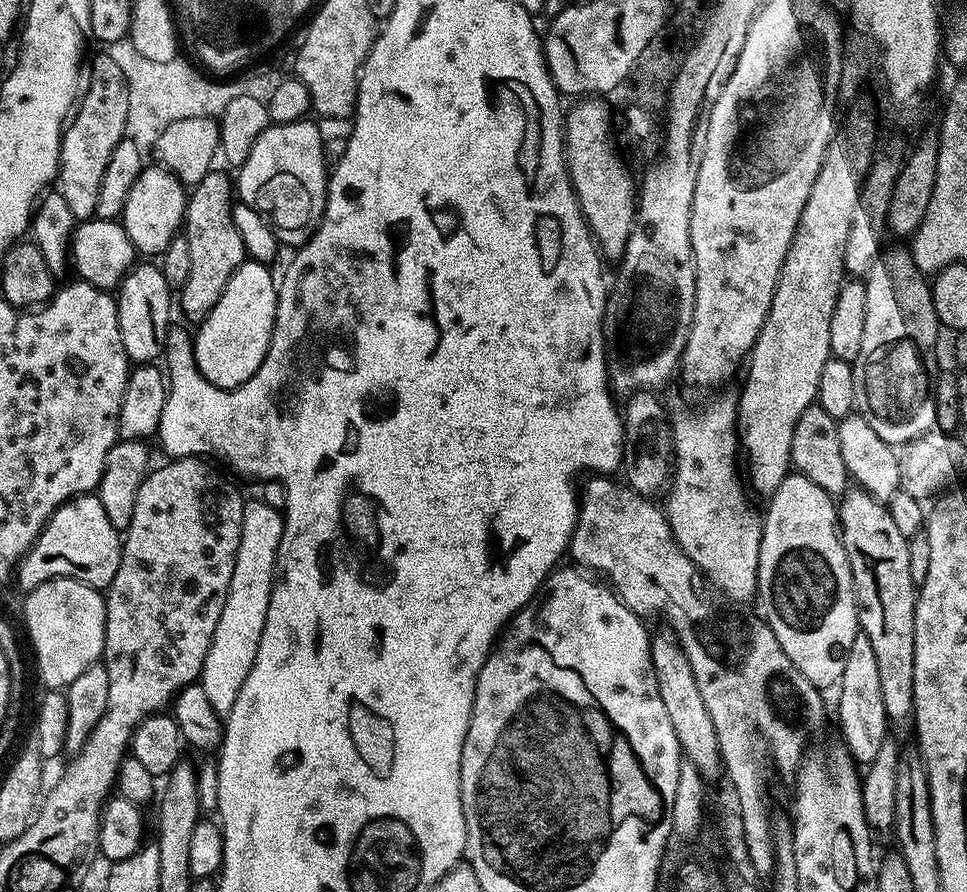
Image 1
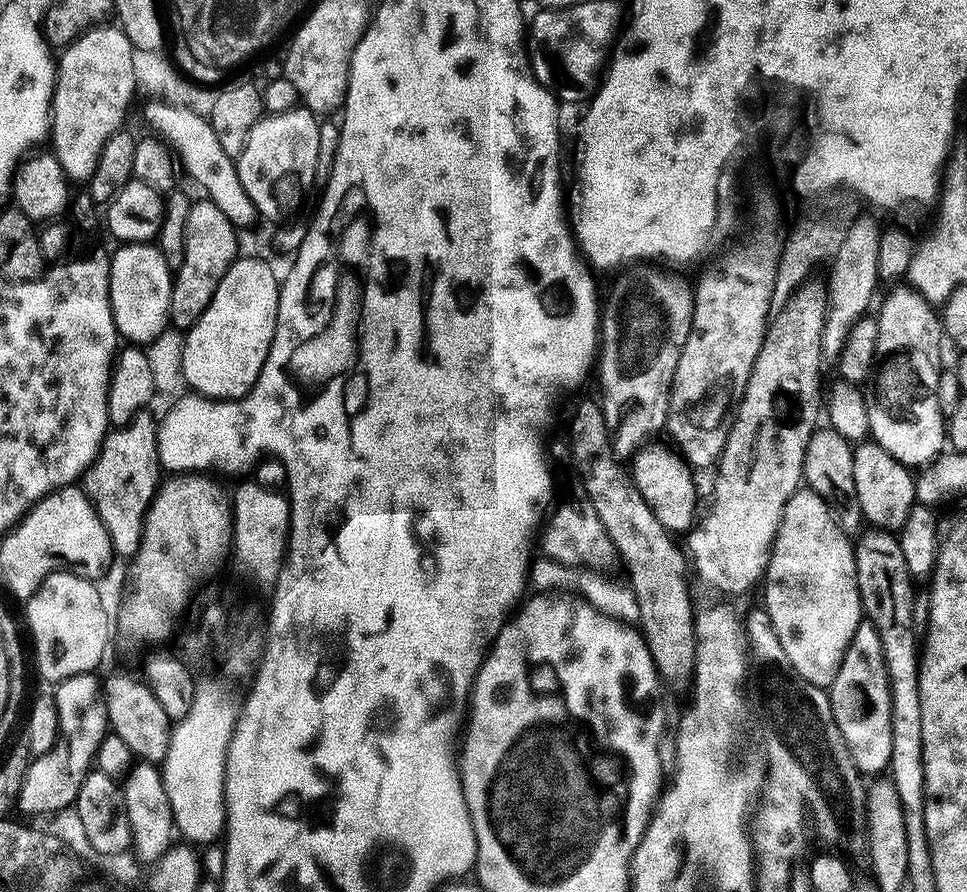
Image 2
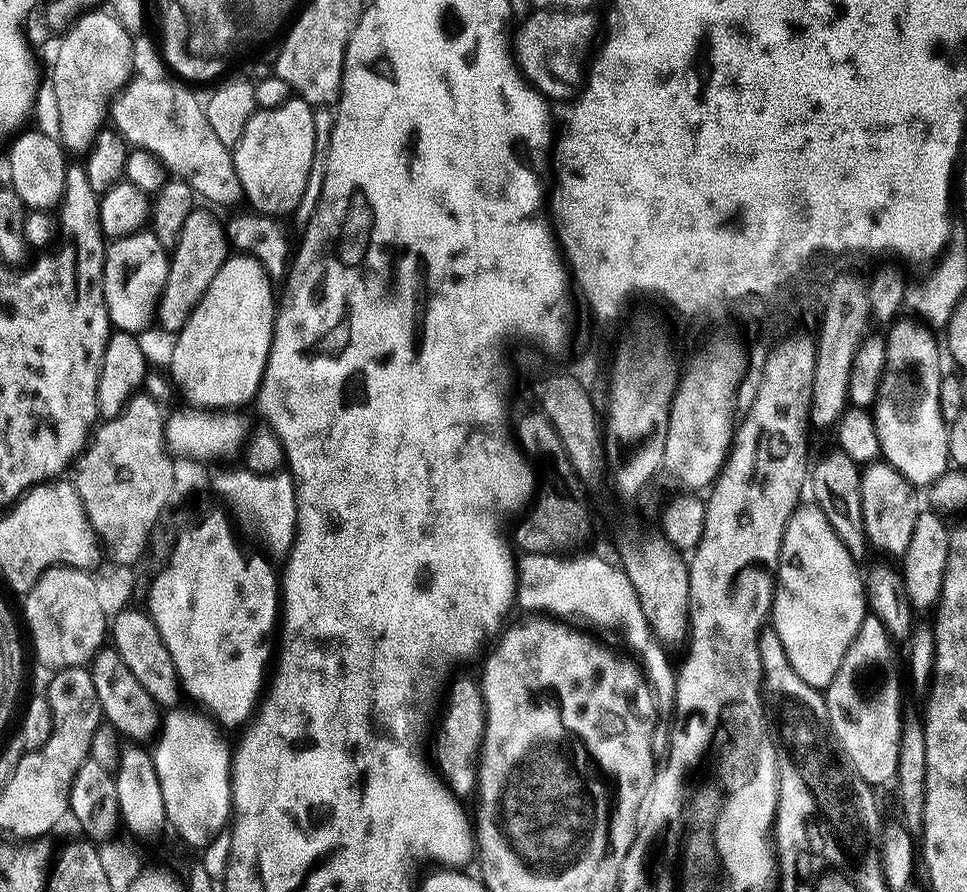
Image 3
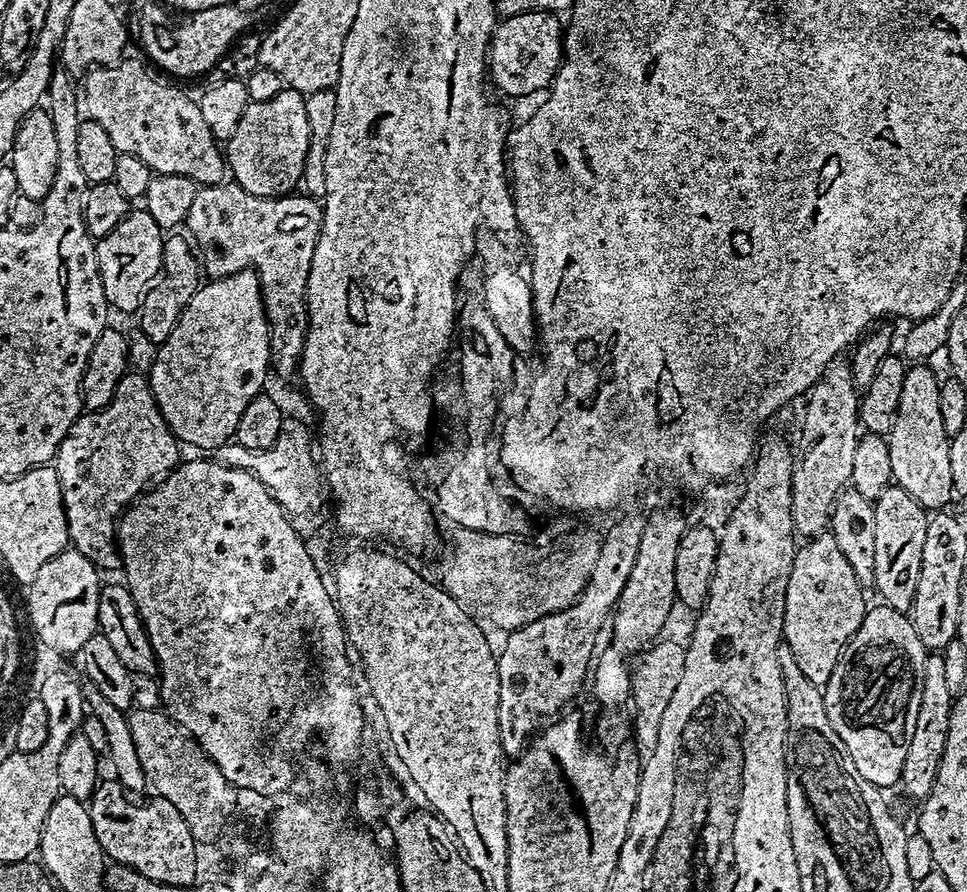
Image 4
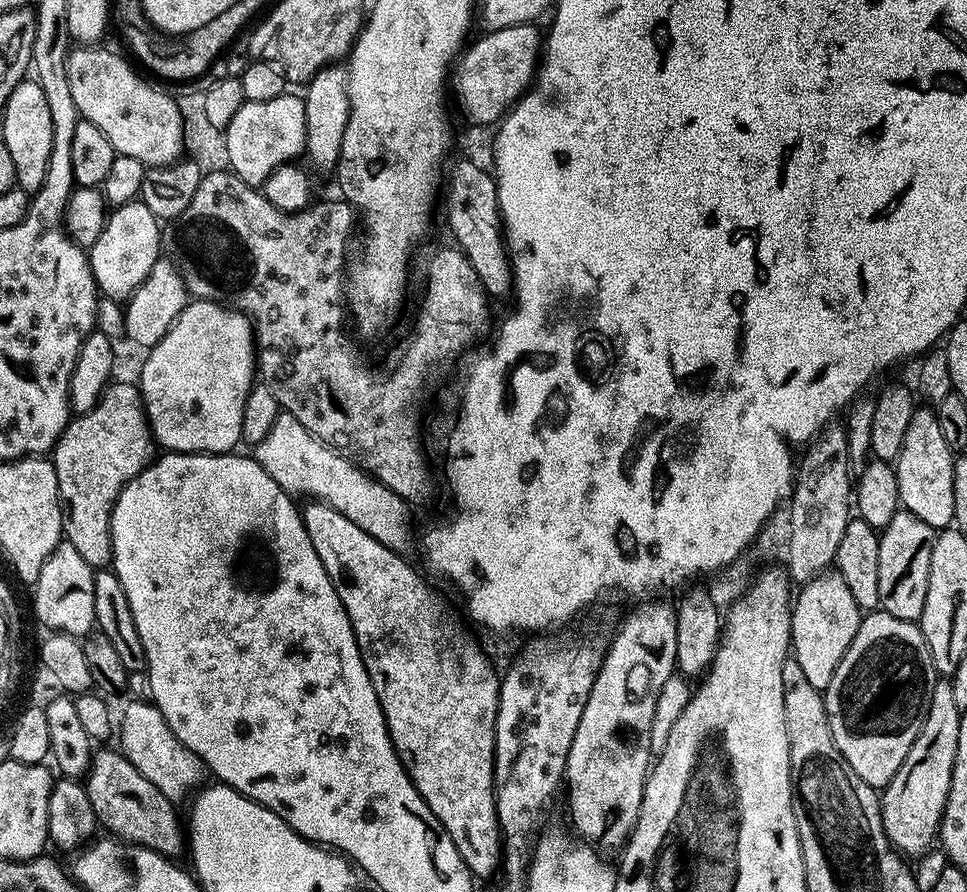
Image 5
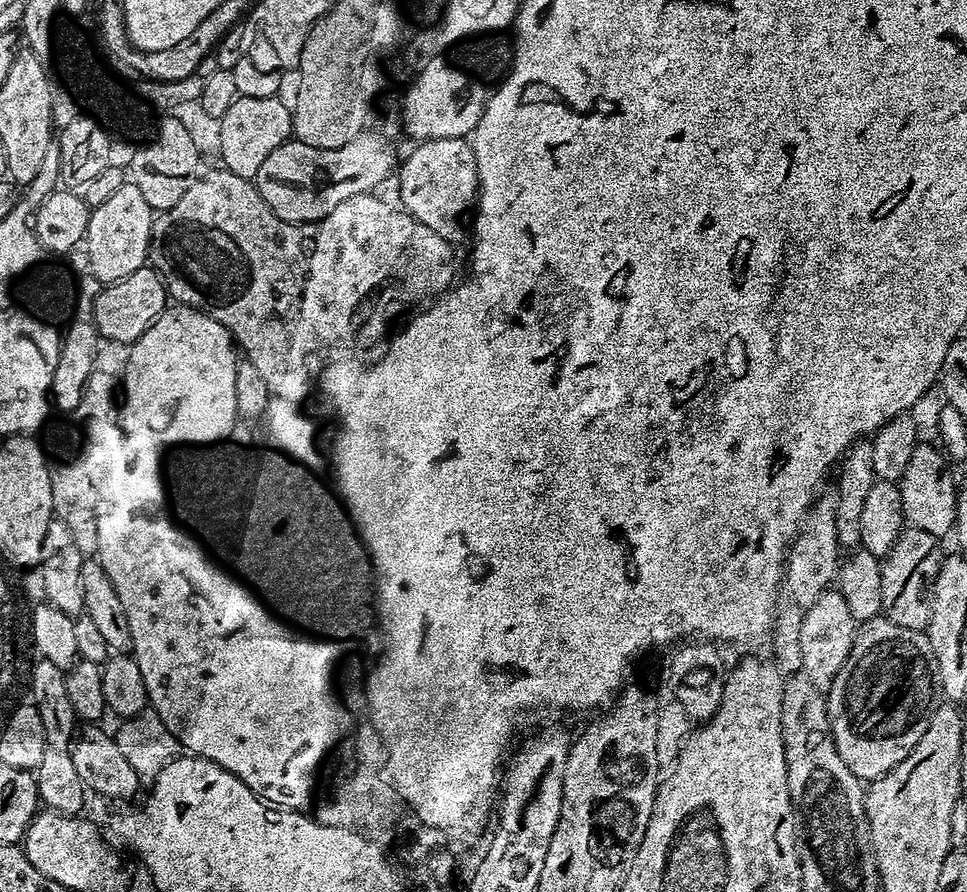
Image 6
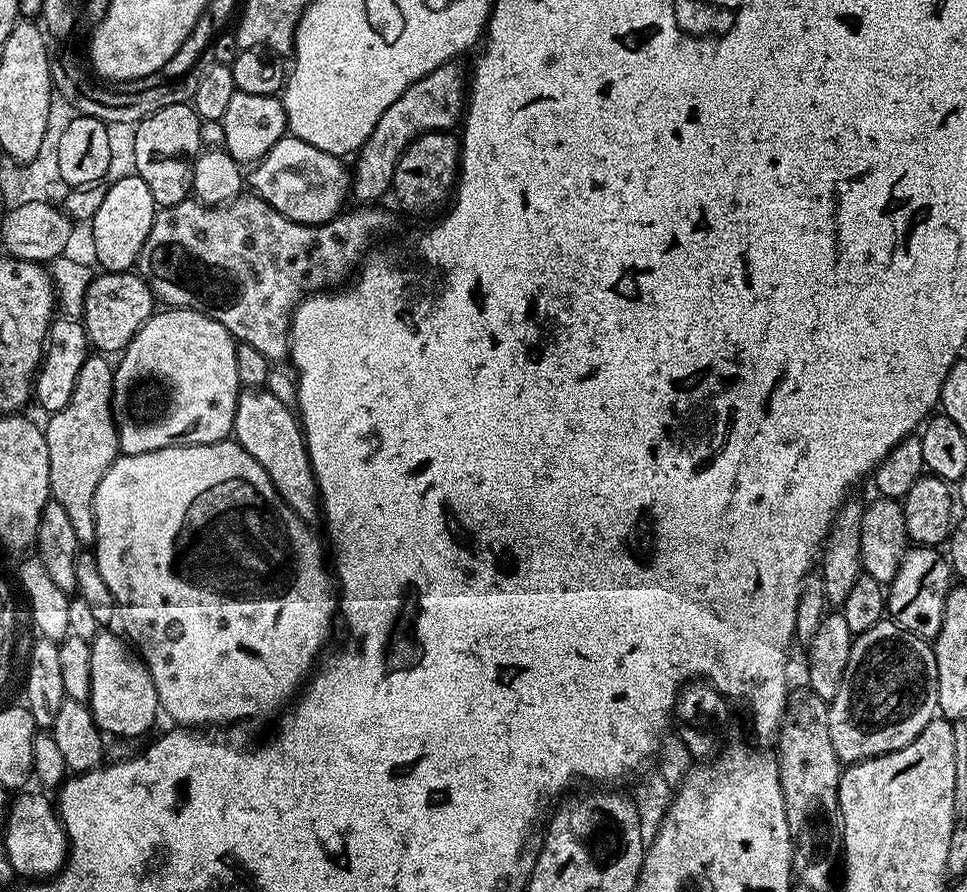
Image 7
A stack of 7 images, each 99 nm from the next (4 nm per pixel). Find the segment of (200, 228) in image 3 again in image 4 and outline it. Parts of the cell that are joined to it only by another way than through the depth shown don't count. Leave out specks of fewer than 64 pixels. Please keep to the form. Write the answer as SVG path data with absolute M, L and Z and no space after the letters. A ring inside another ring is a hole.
M172 234L165 239L162 275L145 292L144 301L138 309L140 328L153 346L164 344L170 338L170 334L174 334L174 326L178 326L178 318L182 318L190 298L194 298L202 283L202 265L193 245L183 235L182 237L176 235L180 234Z

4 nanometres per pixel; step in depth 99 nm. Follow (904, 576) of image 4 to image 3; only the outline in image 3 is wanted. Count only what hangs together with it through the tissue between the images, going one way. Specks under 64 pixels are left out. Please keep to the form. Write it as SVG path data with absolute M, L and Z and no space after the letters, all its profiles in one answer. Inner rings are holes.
M878 460L867 465L860 477L864 529L869 543L876 549L903 557L913 537L920 505L914 496L915 489L908 479L887 461Z

